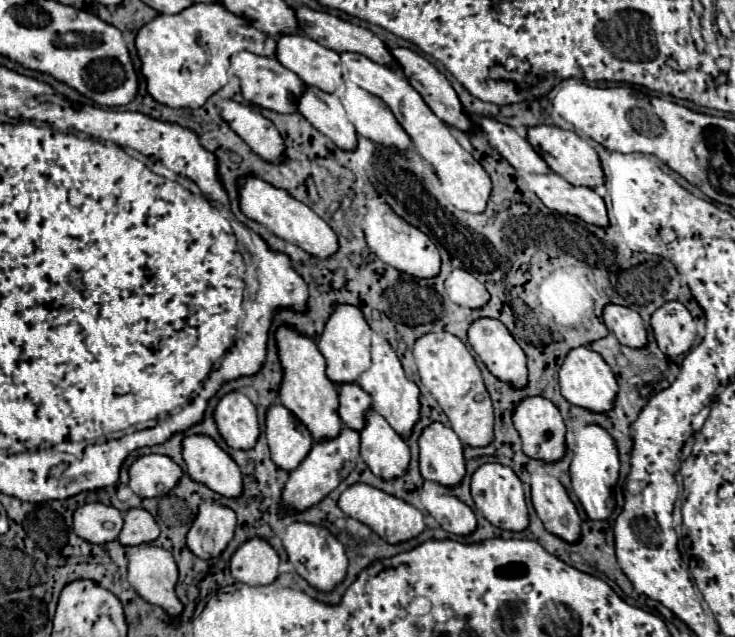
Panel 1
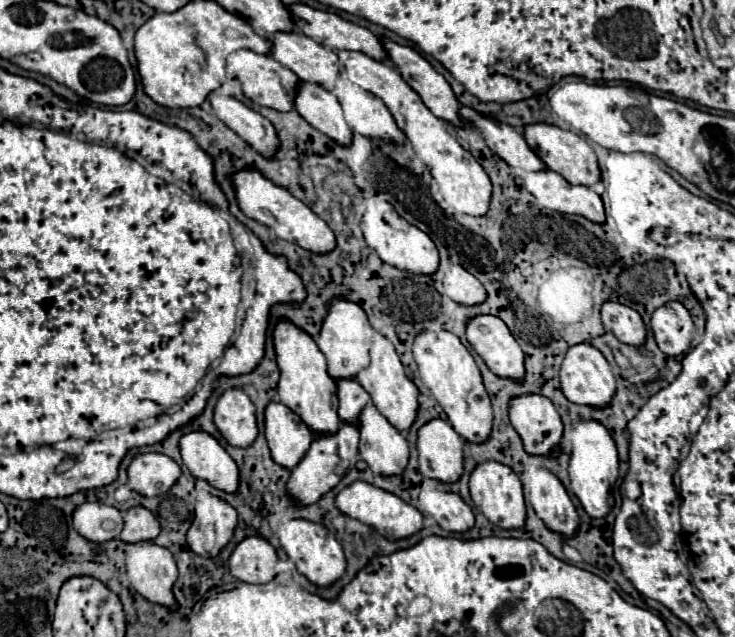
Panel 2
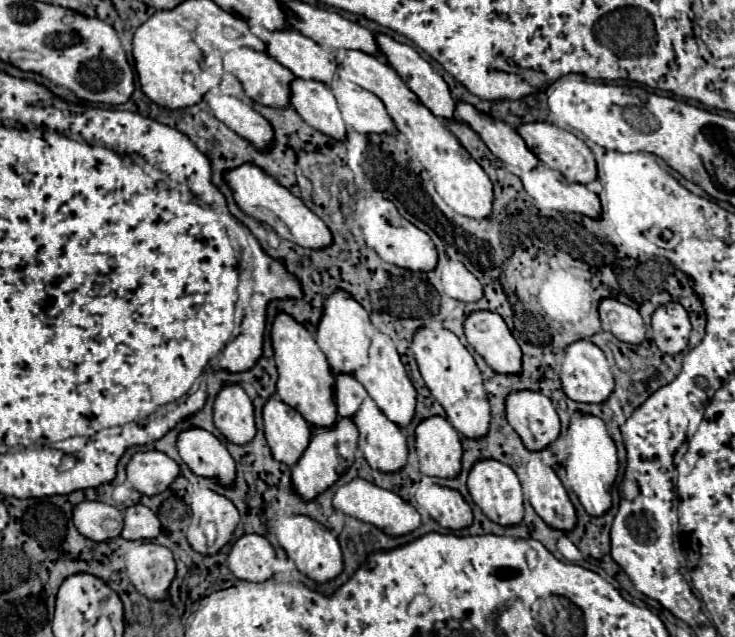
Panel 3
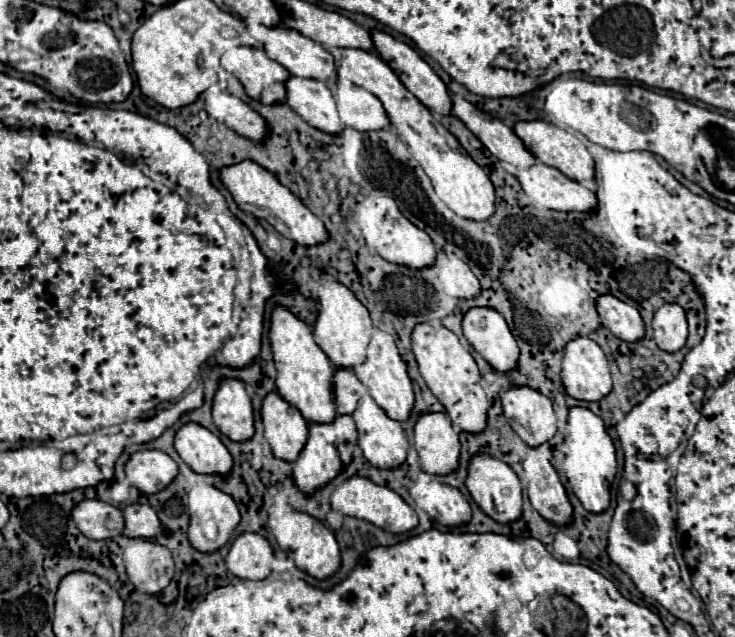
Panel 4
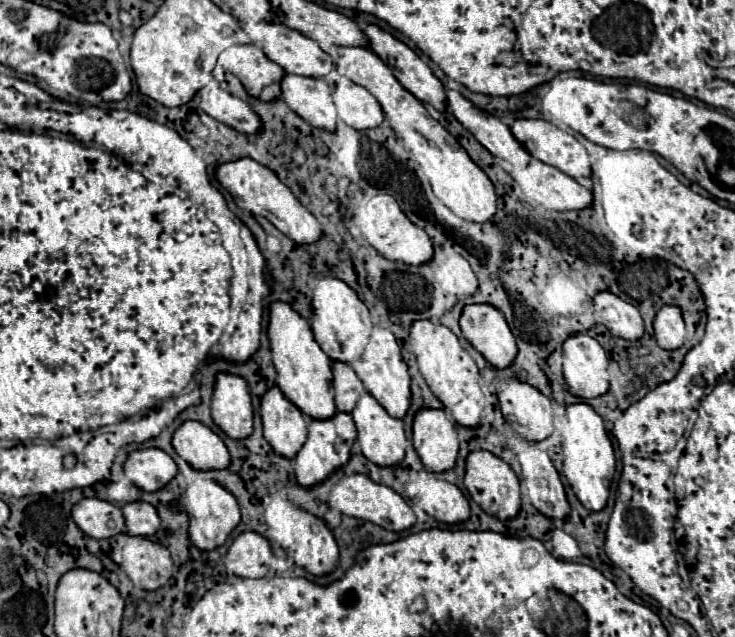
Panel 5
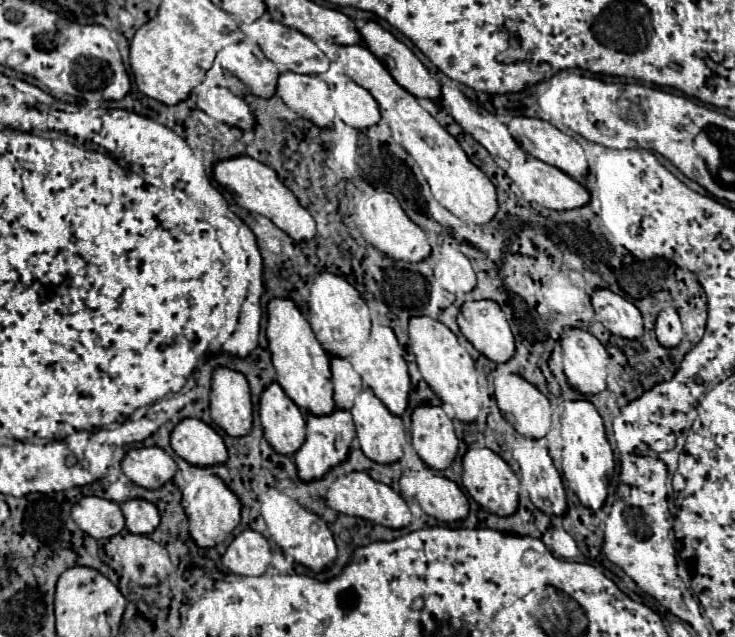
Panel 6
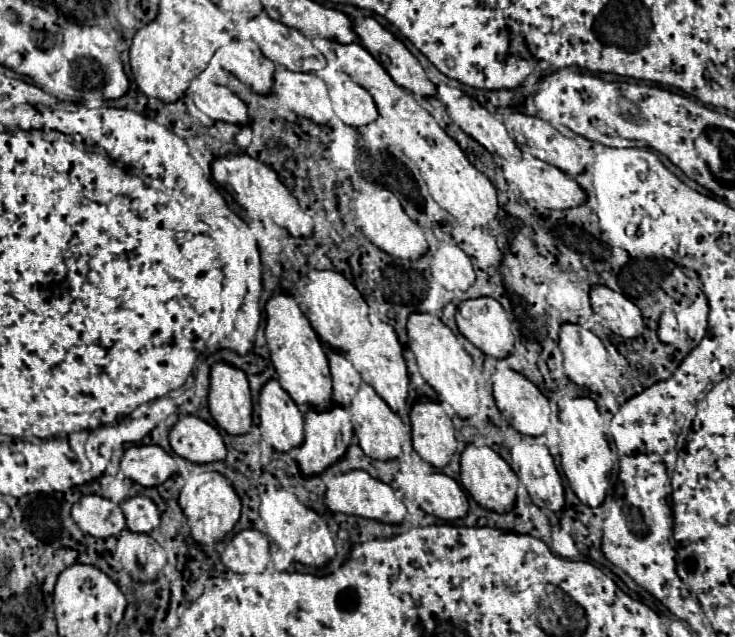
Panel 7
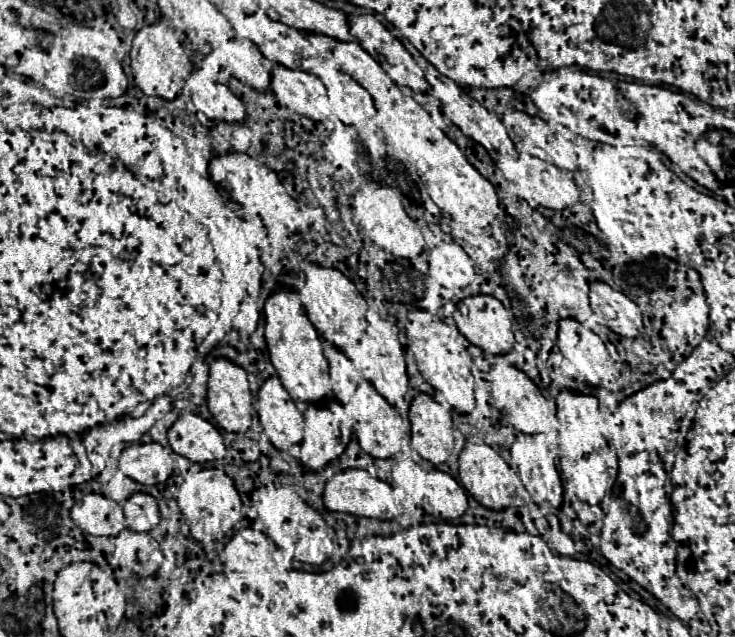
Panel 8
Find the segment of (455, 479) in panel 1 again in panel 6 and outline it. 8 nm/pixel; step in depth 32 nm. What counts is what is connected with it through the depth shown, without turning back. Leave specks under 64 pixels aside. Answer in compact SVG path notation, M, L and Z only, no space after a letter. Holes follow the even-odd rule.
M420 406L412 414L412 444L422 462L432 470L452 466L458 438L452 420L440 406Z

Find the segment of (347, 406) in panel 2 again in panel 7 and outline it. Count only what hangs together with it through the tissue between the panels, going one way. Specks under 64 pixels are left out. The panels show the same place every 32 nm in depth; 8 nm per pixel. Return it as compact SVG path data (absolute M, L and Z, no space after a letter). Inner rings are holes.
M330 352L330 372L332 372L332 400L338 406L350 406L354 394L362 386L360 374L354 370L354 366L338 352Z

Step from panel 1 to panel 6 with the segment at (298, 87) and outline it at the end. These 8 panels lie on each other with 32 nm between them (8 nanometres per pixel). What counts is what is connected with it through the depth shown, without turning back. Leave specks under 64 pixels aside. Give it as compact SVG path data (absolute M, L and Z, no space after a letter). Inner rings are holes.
M244 40L240 44L232 44L230 50L224 50L216 56L216 64L232 72L254 96L272 98L276 94L276 76L280 76L280 70L254 42Z

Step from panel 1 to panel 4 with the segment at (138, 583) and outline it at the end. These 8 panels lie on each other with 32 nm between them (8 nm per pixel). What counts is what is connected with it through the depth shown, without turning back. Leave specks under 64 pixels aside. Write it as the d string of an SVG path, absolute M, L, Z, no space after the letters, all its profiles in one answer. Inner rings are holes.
M144 538L126 540L124 564L136 590L150 596L160 594L174 576L174 560L170 550Z

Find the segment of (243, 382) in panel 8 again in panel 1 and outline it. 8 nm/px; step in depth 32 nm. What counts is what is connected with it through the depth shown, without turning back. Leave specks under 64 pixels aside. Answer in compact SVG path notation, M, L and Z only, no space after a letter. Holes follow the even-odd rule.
M240 392L226 394L214 412L218 432L224 442L234 450L250 450L258 436L260 426L256 418L256 406Z

